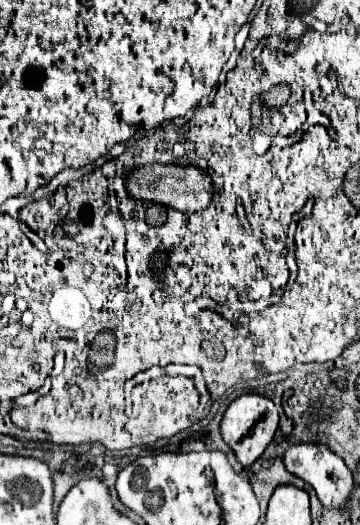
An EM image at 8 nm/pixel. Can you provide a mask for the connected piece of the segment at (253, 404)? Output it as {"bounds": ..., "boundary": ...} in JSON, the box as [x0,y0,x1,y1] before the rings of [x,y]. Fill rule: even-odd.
{"bounds":[221,394,279,466],"boundary":[[[245,394],[245,396],[235,398],[227,406],[223,420],[221,420],[221,438],[235,452],[237,460],[243,466],[249,466],[263,454],[267,444],[273,440],[273,434],[277,430],[277,422],[279,422],[277,408],[273,406],[273,402],[269,398],[265,398],[261,394]]]}

